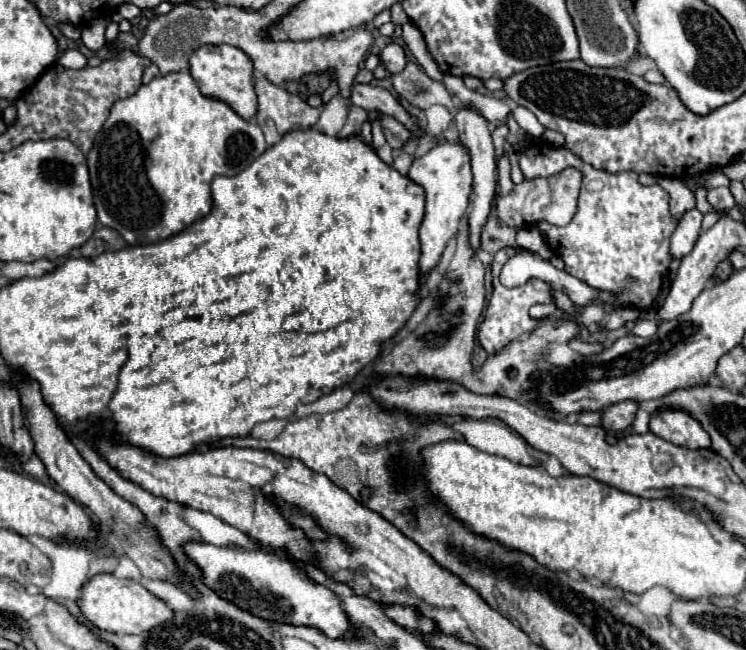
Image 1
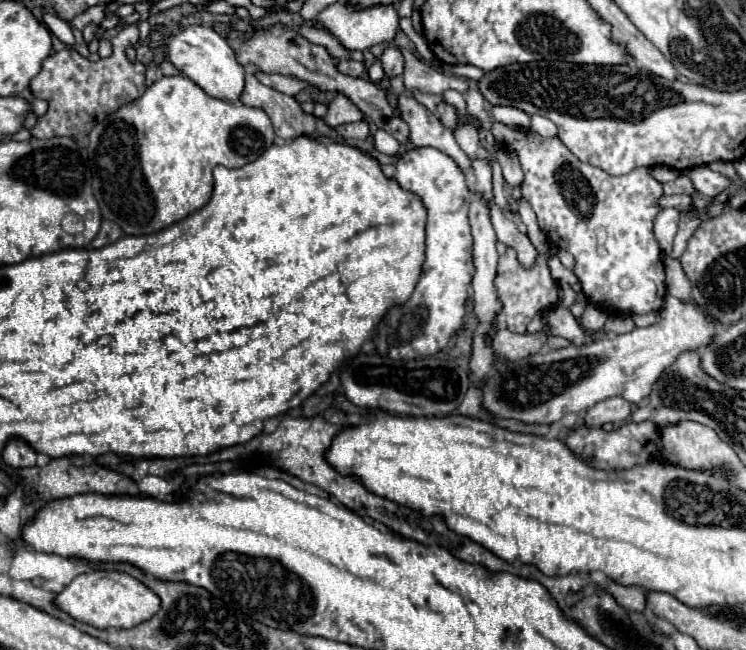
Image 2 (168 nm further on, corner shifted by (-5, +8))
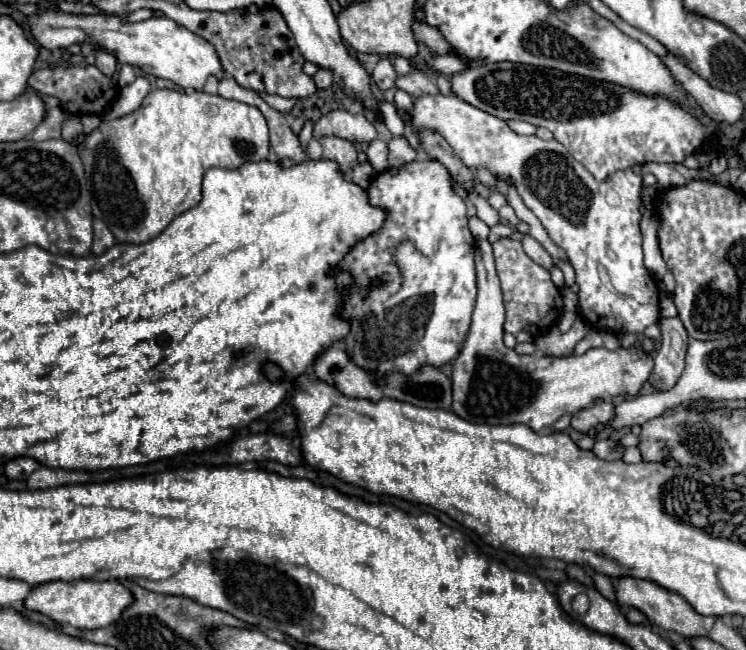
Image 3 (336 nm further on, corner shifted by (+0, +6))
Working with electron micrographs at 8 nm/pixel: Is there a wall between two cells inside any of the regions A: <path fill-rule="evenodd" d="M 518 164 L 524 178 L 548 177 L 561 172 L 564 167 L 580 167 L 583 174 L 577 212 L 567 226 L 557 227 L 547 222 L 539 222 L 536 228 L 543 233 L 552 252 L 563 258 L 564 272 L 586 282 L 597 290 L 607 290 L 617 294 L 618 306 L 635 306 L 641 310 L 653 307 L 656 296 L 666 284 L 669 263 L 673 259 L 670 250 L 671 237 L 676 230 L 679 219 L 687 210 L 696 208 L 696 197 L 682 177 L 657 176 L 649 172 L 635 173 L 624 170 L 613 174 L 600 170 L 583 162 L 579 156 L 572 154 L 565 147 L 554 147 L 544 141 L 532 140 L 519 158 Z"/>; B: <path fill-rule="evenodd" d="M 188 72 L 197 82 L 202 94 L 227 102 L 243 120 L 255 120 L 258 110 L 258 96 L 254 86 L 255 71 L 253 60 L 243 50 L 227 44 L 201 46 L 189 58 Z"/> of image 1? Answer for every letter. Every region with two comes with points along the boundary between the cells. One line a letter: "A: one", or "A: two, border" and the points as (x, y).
A: two, border (638, 173), (637, 179), (641, 183), (660, 185), (666, 191), (669, 208), (679, 218)
B: one

